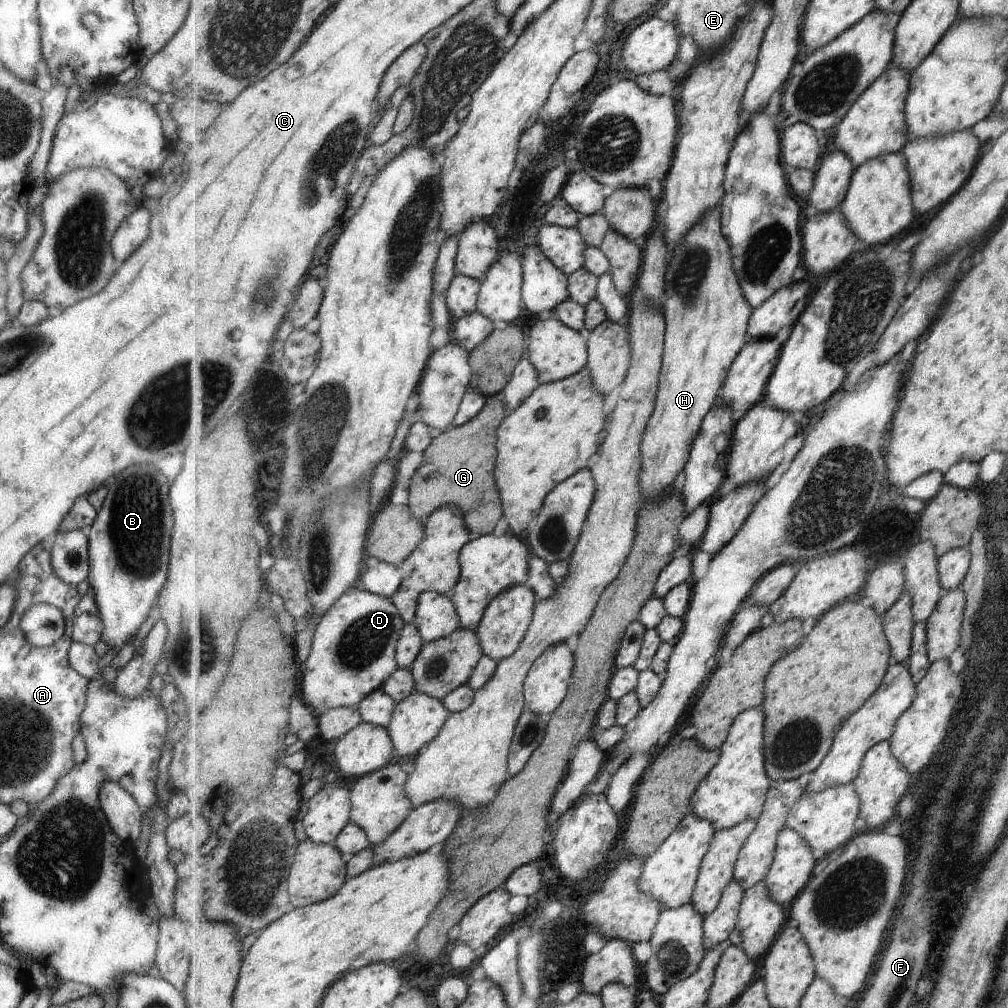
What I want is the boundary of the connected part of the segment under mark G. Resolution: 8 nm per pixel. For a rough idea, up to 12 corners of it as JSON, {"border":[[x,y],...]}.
{"border":[[492,401],[435,434],[409,488],[419,520],[462,510],[491,535],[504,516]]}

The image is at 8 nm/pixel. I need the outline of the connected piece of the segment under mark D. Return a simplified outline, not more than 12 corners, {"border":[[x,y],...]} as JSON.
{"border":[[351,587],[326,612],[300,674],[316,712],[357,707],[386,729],[405,626]]}

